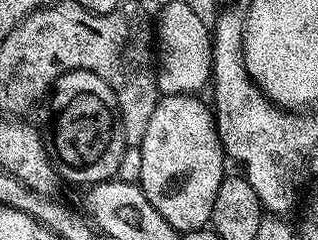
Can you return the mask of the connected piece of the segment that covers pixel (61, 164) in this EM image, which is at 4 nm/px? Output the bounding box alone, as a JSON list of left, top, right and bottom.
[42,69,126,187]

